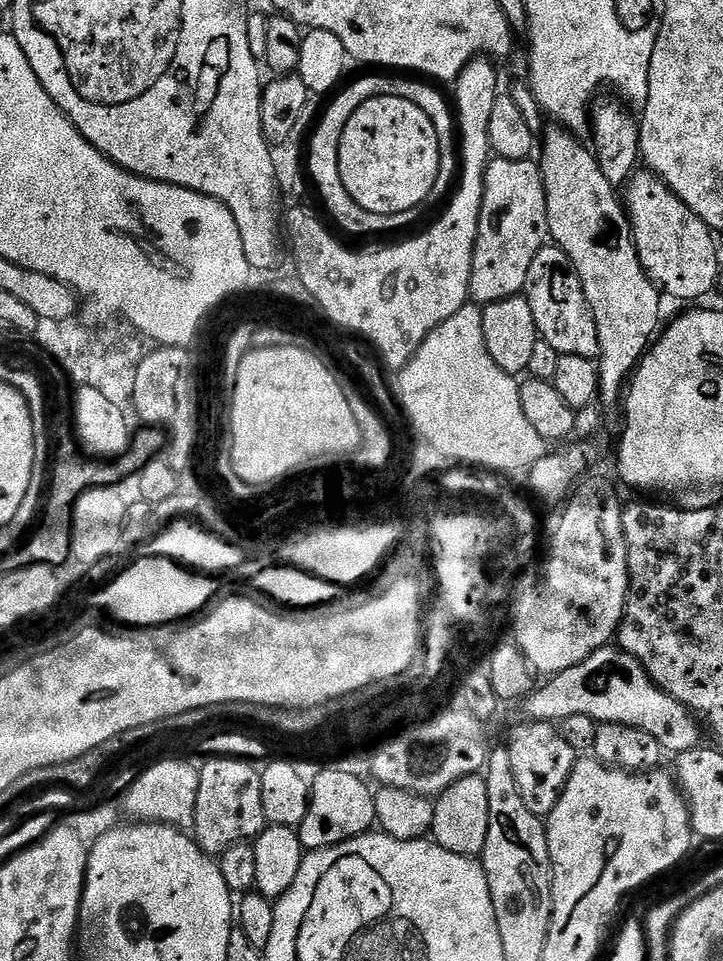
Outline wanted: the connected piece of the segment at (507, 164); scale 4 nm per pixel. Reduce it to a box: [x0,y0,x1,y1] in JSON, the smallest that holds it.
[469,156,549,306]

